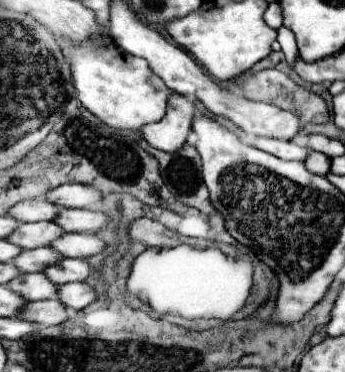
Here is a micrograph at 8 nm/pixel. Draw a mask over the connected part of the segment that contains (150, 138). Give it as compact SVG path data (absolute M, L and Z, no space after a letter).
M170 94L164 118L146 124L142 128L142 134L150 146L164 152L176 152L176 148L182 148L188 138L188 132L192 128L192 116L194 104L188 102L182 94Z

